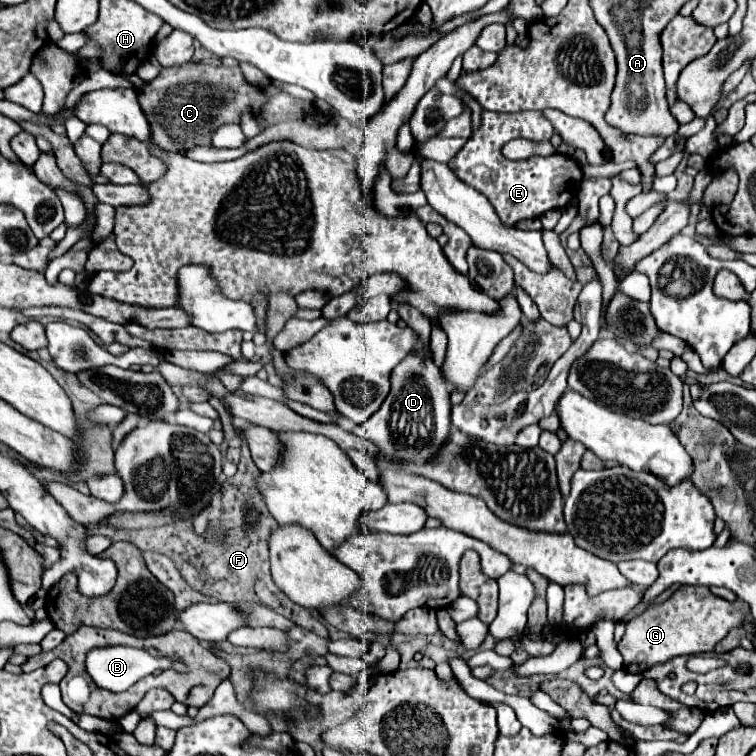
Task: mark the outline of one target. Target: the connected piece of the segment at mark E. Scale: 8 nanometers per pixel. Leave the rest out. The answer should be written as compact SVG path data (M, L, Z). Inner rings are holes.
M521 111L521 113L485 113L481 127L469 137L465 147L453 157L449 167L453 173L479 193L483 193L503 225L511 227L519 219L535 219L541 217L549 209L563 209L575 195L575 189L579 189L581 181L581 169L579 165L561 153L553 153L549 157L533 155L529 159L509 161L503 157L501 149L505 143L513 139L529 139L535 143L549 141L553 135L553 129L545 117L541 117L539 111ZM577 169L577 181L573 179Z

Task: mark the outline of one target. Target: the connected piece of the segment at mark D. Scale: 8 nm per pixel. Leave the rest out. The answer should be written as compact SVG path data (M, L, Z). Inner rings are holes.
M417 351L409 353L393 371L391 371L391 391L385 397L383 405L363 423L353 429L365 441L373 441L387 459L403 459L407 463L425 463L437 453L445 437L449 435L449 385L441 377L441 371L435 367L433 359L427 353Z

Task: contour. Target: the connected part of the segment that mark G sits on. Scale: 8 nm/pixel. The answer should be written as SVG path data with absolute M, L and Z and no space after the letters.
M679 587L677 591L671 593L669 599L665 599L665 601L661 601L657 605L651 605L643 615L627 621L625 635L619 641L617 649L623 655L625 669L629 673L643 673L649 667L667 663L667 661L671 661L673 657L679 657L679 655L695 655L695 653L713 651L715 643L721 641L731 627L741 627L743 617L751 619L749 609L743 605L743 601L735 601L735 603L725 601L725 599L713 595L707 587Z

